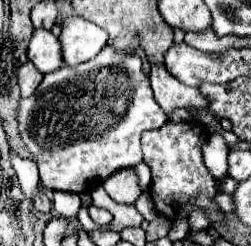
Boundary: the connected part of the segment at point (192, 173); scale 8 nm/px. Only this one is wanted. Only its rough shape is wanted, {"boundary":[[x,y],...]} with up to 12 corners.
{"boundary":[[191,120],[143,132],[155,208],[169,220],[193,206],[211,222],[215,178],[207,130]]}

